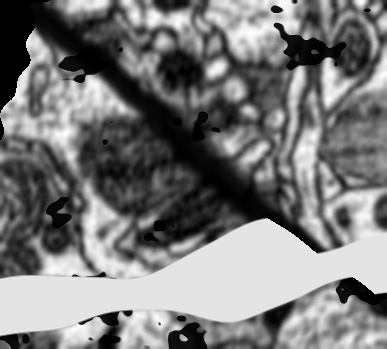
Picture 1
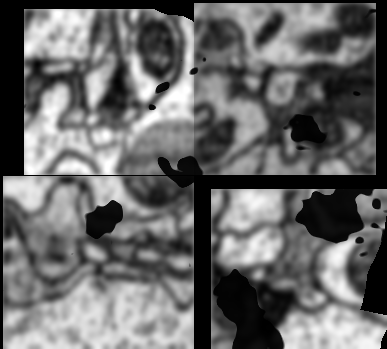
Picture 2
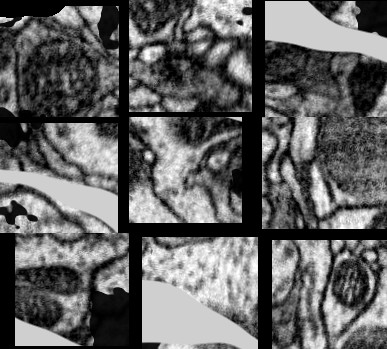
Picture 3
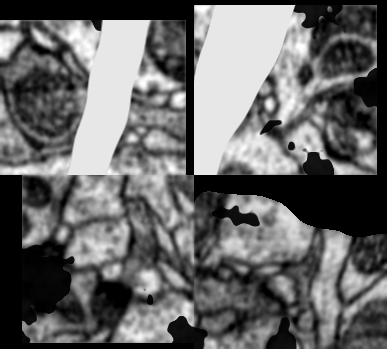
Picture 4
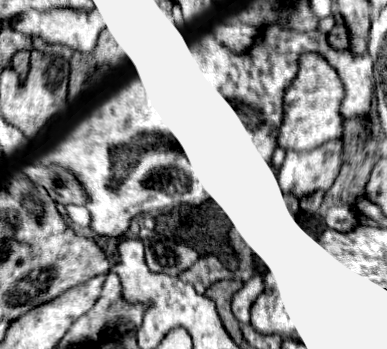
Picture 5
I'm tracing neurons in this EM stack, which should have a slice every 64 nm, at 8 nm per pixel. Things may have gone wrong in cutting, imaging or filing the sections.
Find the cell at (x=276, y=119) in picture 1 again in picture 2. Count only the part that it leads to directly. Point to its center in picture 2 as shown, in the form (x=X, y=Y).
(x=102, y=135)

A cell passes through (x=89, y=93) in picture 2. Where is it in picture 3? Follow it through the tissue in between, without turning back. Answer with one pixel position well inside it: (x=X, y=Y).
(x=241, y=66)

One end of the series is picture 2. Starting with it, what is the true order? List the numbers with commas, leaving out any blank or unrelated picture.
2, 5, 4, 3, 1

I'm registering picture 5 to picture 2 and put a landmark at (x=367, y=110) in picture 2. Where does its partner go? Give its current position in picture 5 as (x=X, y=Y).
(x=202, y=240)

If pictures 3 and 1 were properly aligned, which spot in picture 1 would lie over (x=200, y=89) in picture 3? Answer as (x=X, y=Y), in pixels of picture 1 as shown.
(x=208, y=105)

